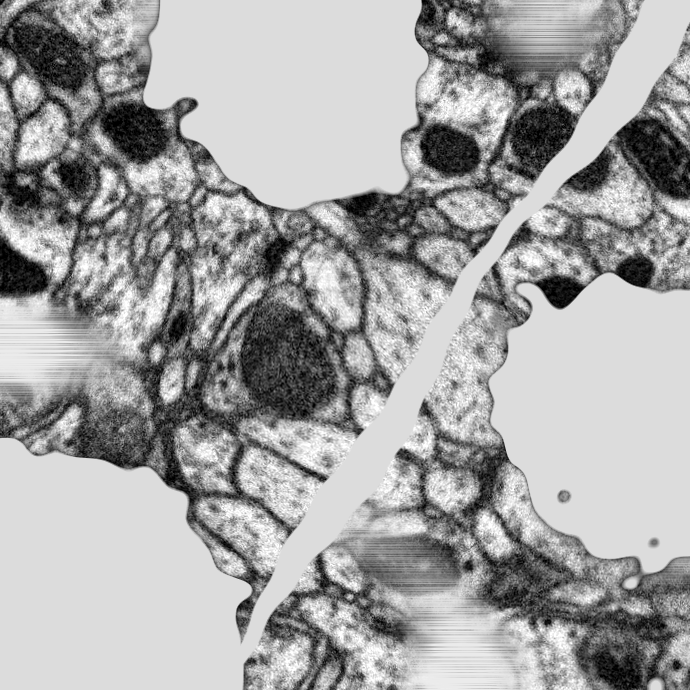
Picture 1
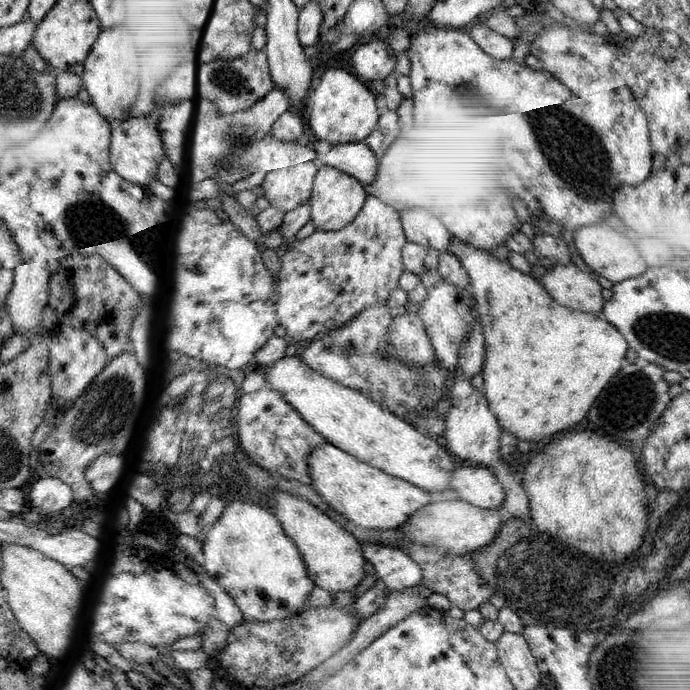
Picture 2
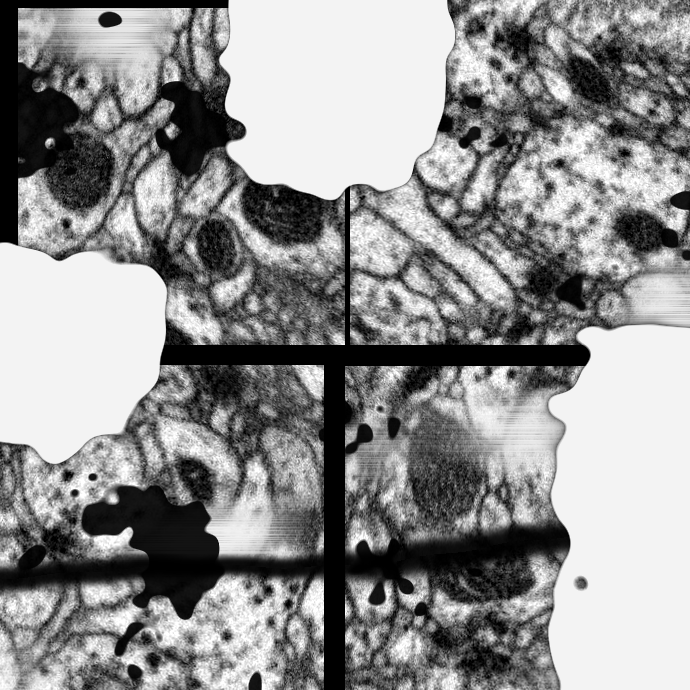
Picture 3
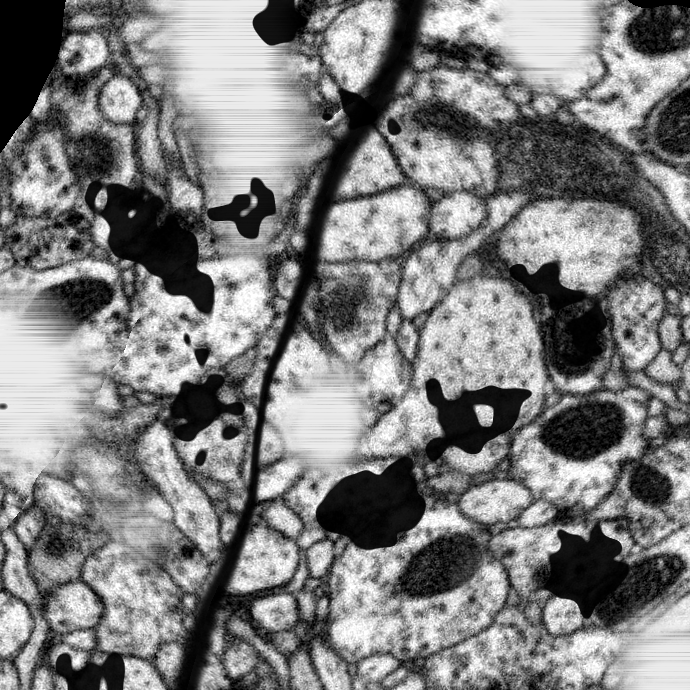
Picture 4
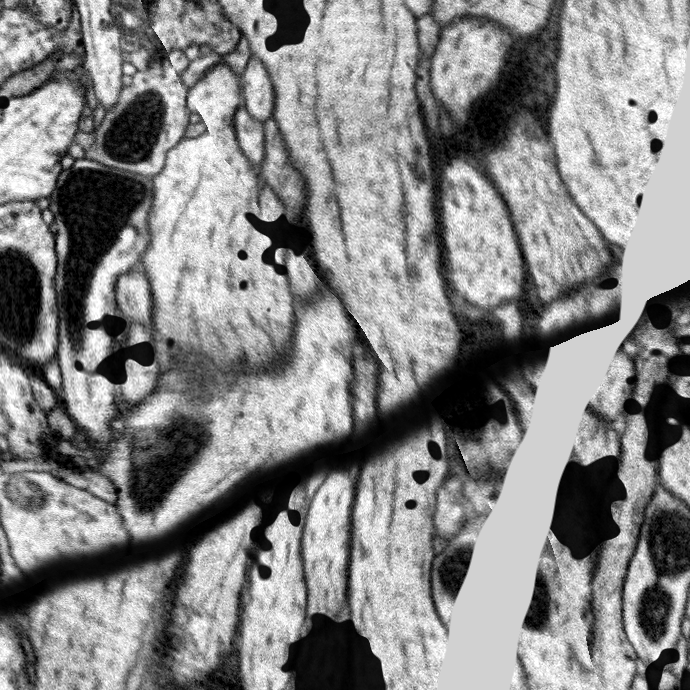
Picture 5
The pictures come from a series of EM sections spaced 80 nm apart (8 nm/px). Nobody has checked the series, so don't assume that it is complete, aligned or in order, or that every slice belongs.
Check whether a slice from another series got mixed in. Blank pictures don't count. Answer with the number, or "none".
5

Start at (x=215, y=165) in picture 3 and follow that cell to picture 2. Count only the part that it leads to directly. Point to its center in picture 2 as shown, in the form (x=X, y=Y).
(x=136, y=146)

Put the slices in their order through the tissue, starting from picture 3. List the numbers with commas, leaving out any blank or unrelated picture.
3, 1, 4, 2

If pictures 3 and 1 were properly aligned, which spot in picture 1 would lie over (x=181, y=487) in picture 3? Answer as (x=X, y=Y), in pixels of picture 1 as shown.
(x=14, y=412)

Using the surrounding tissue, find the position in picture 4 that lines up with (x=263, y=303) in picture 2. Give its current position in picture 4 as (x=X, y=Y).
(x=250, y=331)

